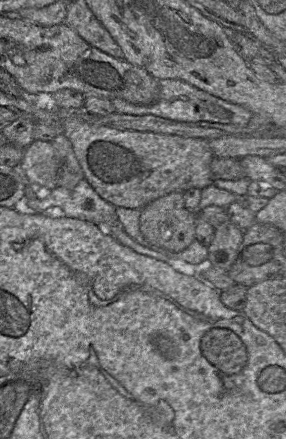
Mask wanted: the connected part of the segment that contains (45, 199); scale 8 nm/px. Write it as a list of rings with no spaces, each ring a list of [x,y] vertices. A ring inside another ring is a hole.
[[[82,179],[72,190],[69,190],[64,187],[56,187],[51,191],[44,192],[44,196],[42,198],[26,198],[26,200],[27,209],[30,212],[43,212],[44,210],[50,207],[59,207],[69,218],[81,219],[103,228],[105,231],[111,234],[119,243],[132,249],[136,253],[166,262],[171,266],[178,266],[178,263],[185,262],[173,260],[162,253],[153,251],[149,248],[140,245],[138,242],[132,239],[124,231],[121,223],[119,222],[119,219],[116,214],[116,207],[111,203],[105,201],[103,198],[101,198],[85,179]]]

